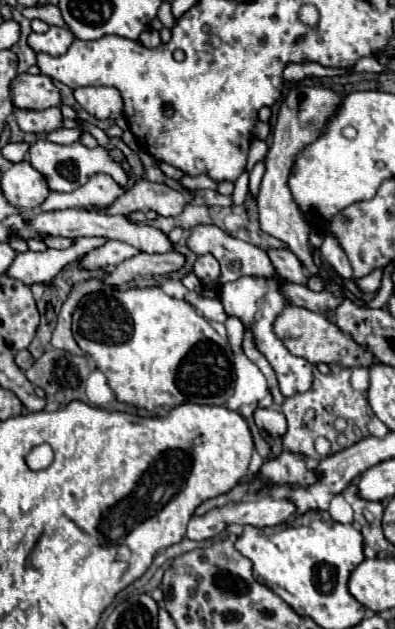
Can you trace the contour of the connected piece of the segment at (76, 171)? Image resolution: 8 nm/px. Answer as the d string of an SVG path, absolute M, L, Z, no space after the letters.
M35 141L29 149L29 163L43 173L43 177L47 179L47 185L51 191L57 193L69 193L75 191L79 185L85 185L89 181L89 177L97 175L97 173L107 173L113 179L121 181L121 185L125 185L125 173L121 171L121 167L107 155L107 151L103 147L95 147L89 149L83 143L73 143L73 145L57 145L57 143L49 143L49 141Z

